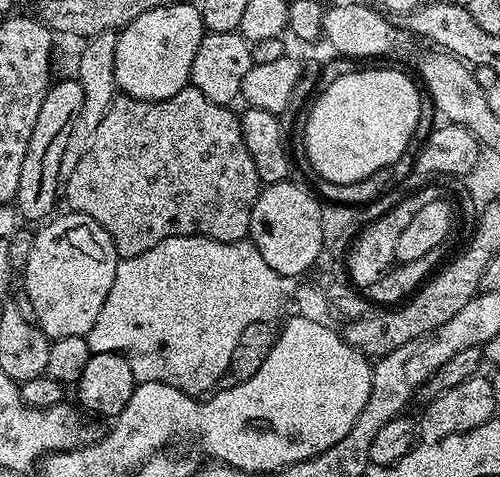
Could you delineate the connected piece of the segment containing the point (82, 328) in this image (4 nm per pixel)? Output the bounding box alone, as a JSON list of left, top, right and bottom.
[21,211,120,341]

